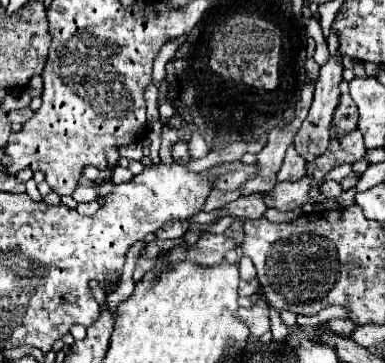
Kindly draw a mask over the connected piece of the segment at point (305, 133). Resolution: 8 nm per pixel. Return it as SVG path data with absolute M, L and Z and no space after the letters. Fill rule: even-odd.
M329 57L329 63L321 67L321 79L315 85L315 97L309 109L307 119L303 121L301 129L295 135L295 149L307 161L319 157L329 145L329 129L335 107L339 103L339 83L341 83L341 59Z

